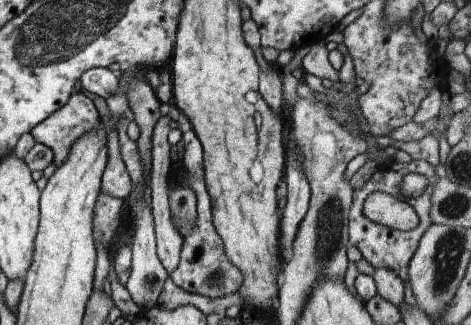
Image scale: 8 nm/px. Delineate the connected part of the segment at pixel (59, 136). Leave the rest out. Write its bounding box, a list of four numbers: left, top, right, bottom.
[32,91,101,169]

